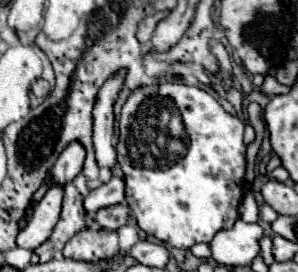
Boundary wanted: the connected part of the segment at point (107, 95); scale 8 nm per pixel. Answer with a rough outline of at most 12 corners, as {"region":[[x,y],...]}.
{"region":[[125,72],[103,84],[93,110],[99,168],[115,168],[113,102]]}

